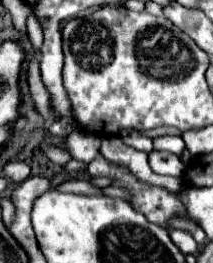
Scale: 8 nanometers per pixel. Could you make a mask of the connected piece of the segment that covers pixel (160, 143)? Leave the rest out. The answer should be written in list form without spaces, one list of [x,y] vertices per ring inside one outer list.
[[[161,135],[161,137],[155,137],[153,139],[153,147],[155,149],[163,149],[163,151],[171,151],[175,155],[181,155],[183,149],[185,149],[185,143],[181,137],[175,137],[175,135]]]

